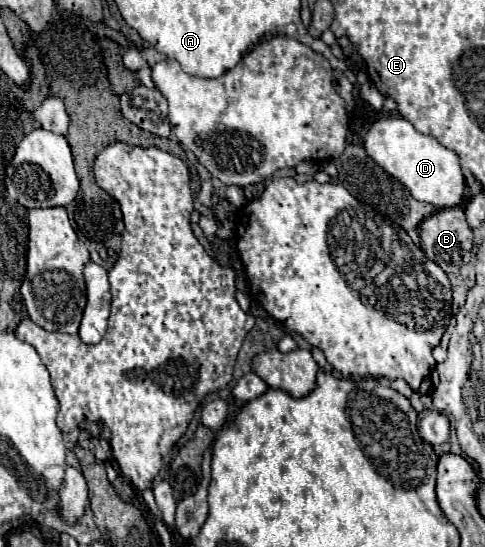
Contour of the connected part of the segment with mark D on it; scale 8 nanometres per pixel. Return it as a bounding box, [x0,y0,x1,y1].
[363,115,465,209]

